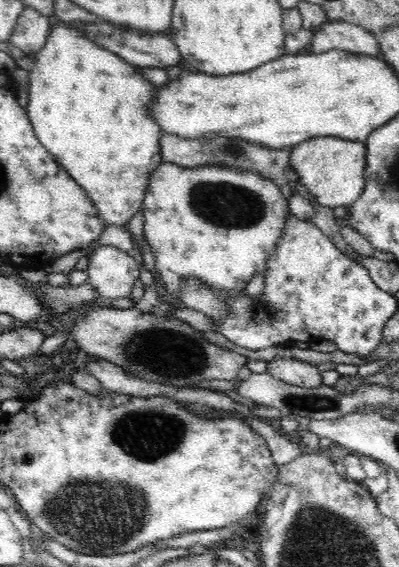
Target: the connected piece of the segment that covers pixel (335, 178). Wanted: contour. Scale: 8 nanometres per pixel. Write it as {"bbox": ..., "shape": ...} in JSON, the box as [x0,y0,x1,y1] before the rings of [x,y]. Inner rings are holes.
{"bbox":[290,136,366,208],"shape":[[[332,136],[310,138],[292,146],[290,166],[296,170],[300,184],[304,186],[322,207],[350,208],[365,189],[366,144],[352,139]]]}

